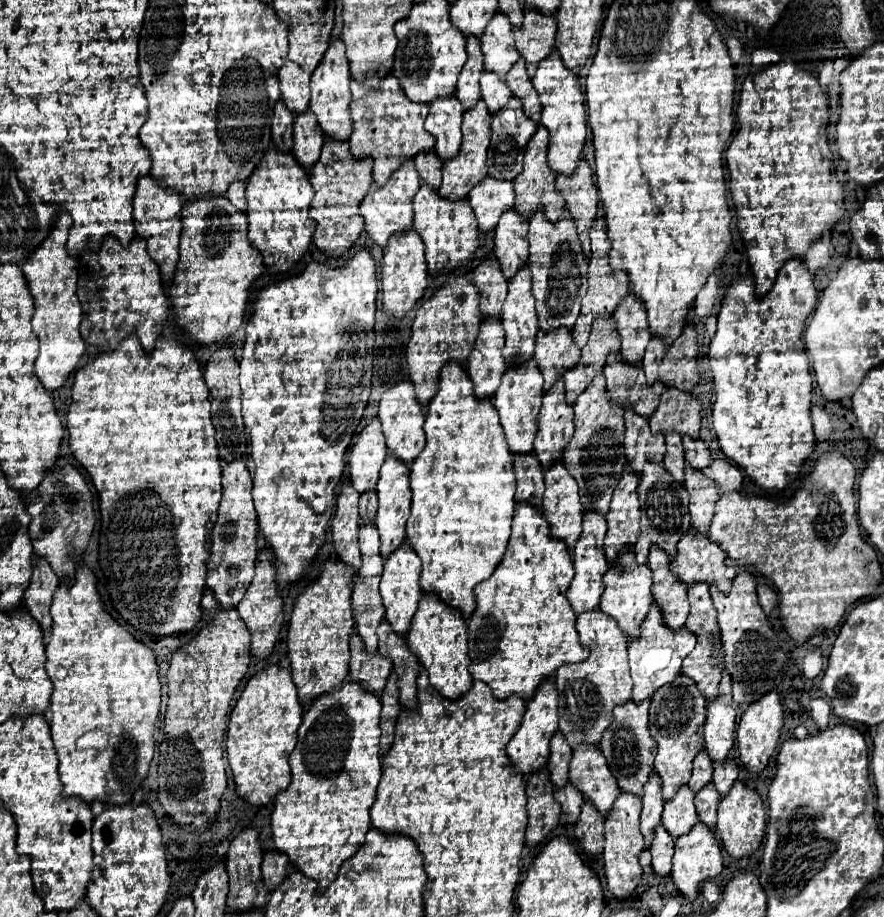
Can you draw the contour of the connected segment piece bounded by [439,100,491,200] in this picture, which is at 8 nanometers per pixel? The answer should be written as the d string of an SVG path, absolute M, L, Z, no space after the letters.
M479 100L475 104L475 108L465 112L463 118L463 142L461 142L461 150L455 158L449 158L443 162L443 184L439 188L439 194L443 198L451 198L451 200L459 200L465 198L469 194L469 190L483 178L487 176L487 148L489 148L489 130L491 124L491 114L487 110L487 104L483 100Z

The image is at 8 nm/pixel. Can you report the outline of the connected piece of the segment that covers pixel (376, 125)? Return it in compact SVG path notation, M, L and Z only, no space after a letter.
M389 72L383 78L381 88L365 86L365 82L351 78L351 120L353 120L353 132L349 138L351 154L355 158L367 158L371 156L375 160L373 166L373 180L381 186L387 182L387 178L399 168L399 164L407 158L413 158L421 150L433 150L435 138L425 130L423 122L427 118L427 104L411 102L405 94L401 84L393 78Z

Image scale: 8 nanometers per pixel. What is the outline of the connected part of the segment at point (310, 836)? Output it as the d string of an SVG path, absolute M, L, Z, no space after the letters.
M345 680L339 690L329 690L317 696L303 712L303 722L297 732L297 746L289 756L291 784L277 794L275 810L271 814L271 828L275 848L285 852L293 866L297 866L305 876L315 878L323 888L337 878L341 864L361 848L365 834L371 828L369 808L375 802L375 790L381 778L379 714L381 700L375 692L365 690L361 682L355 680Z

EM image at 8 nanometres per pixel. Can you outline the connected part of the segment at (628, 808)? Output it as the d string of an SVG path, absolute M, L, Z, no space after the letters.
M621 792L615 800L611 812L605 818L605 850L603 850L603 868L607 876L607 888L615 898L627 898L633 894L637 884L641 882L641 866L639 852L645 848L643 834L639 830L639 814L641 814L641 798L631 792Z

